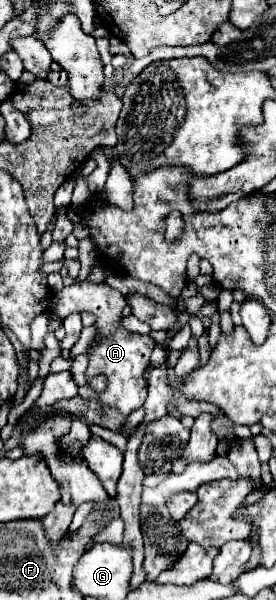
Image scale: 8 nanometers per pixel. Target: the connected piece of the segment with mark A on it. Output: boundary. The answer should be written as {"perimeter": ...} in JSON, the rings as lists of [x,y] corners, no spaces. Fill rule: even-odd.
{"perimeter":[[[81,281],[81,283],[63,287],[61,291],[53,293],[53,297],[49,301],[49,311],[61,319],[65,319],[71,313],[83,313],[83,311],[95,315],[97,335],[95,335],[95,341],[85,351],[89,355],[89,365],[87,365],[85,377],[107,375],[109,385],[101,395],[97,395],[89,385],[83,385],[83,387],[79,387],[79,395],[83,399],[97,401],[105,407],[115,407],[115,409],[119,409],[121,415],[129,415],[135,409],[143,407],[143,403],[147,399],[145,371],[149,369],[149,357],[151,357],[151,351],[155,349],[155,341],[149,335],[131,333],[121,325],[123,305],[127,305],[125,297],[117,289],[109,287],[107,283]]]}

